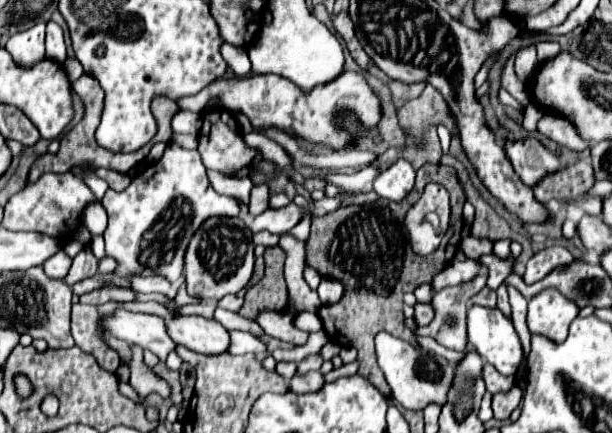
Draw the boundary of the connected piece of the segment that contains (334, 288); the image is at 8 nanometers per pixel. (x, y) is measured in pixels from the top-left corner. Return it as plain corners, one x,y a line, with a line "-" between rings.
322,277
320,285
318,285
318,295
320,295
322,303
334,303
342,295
342,285
336,283
334,279

